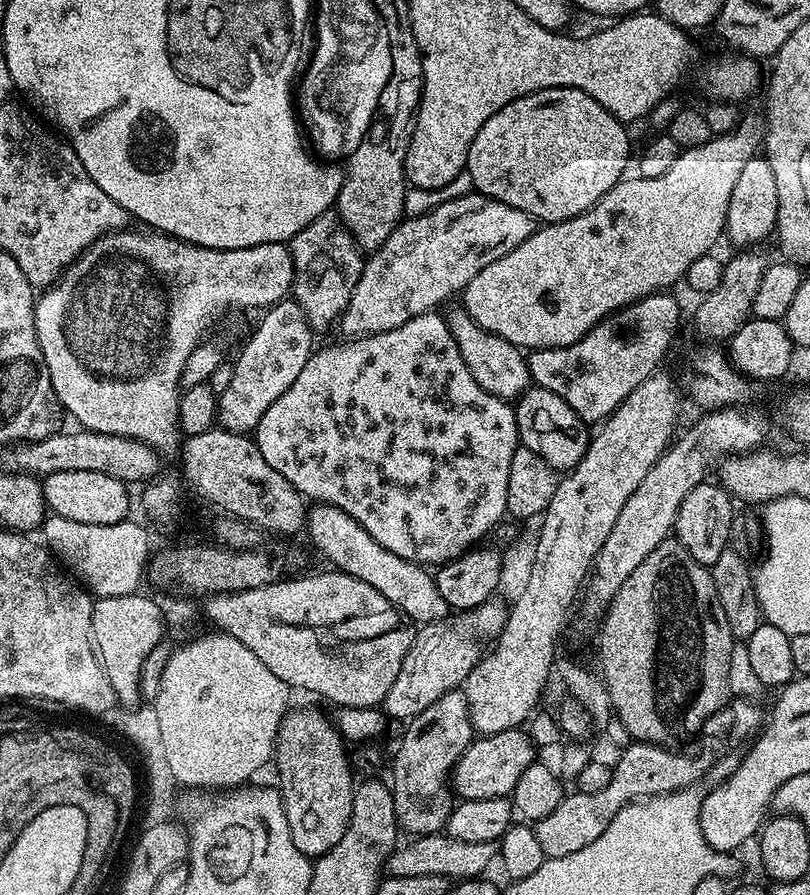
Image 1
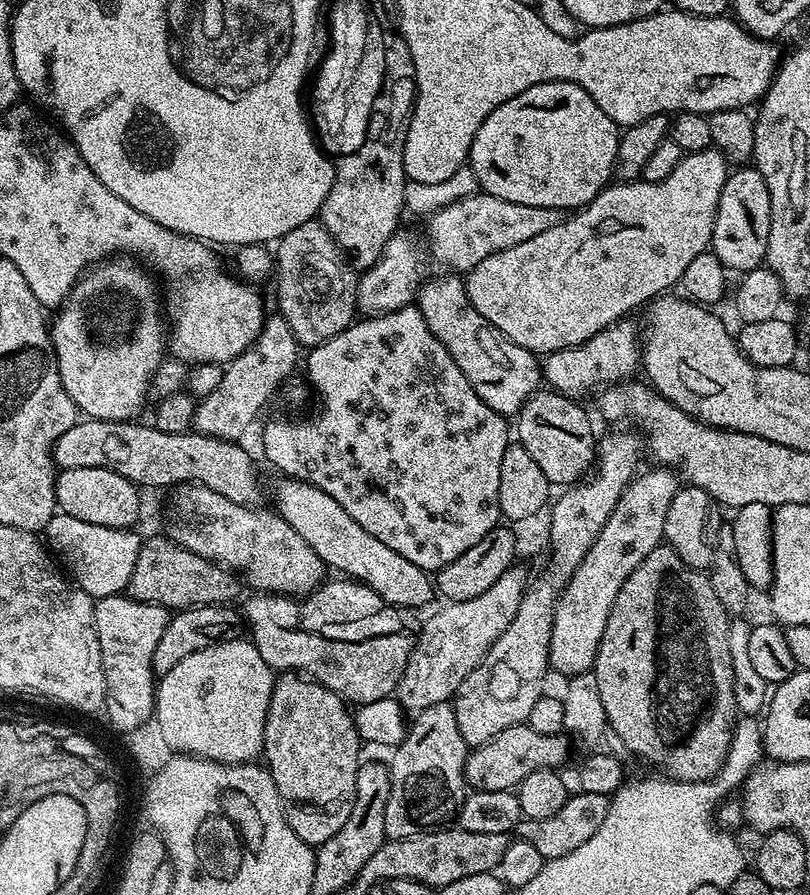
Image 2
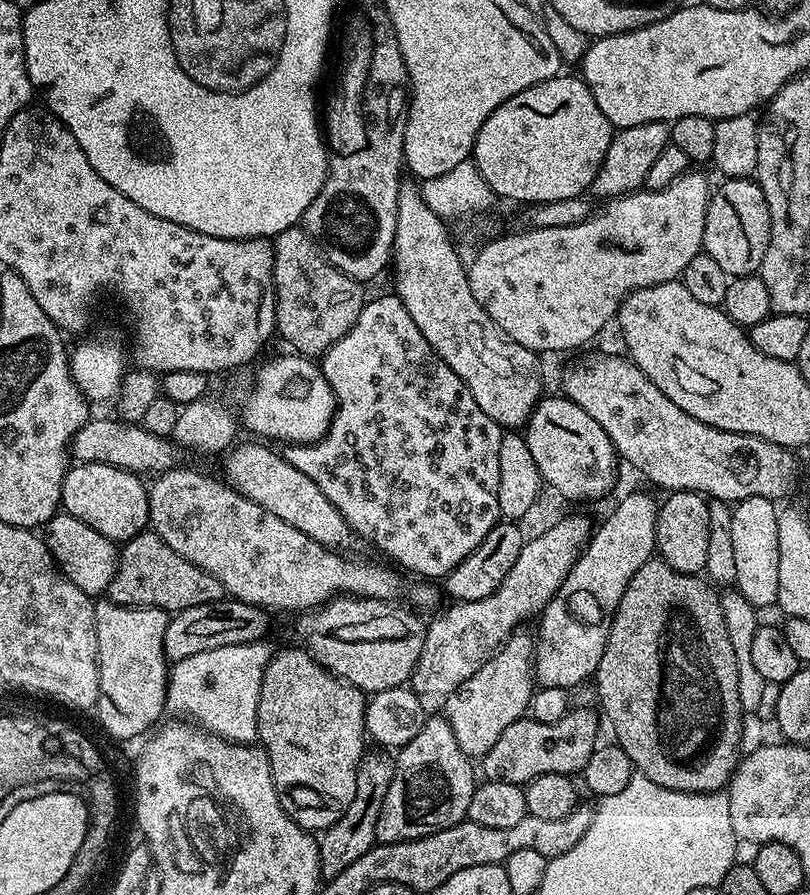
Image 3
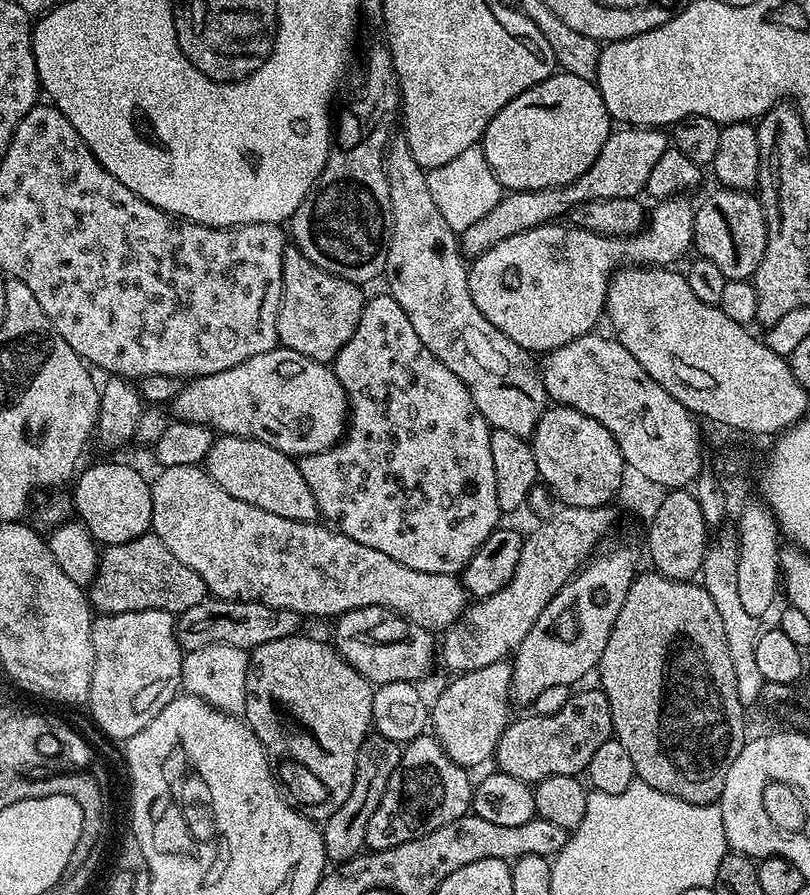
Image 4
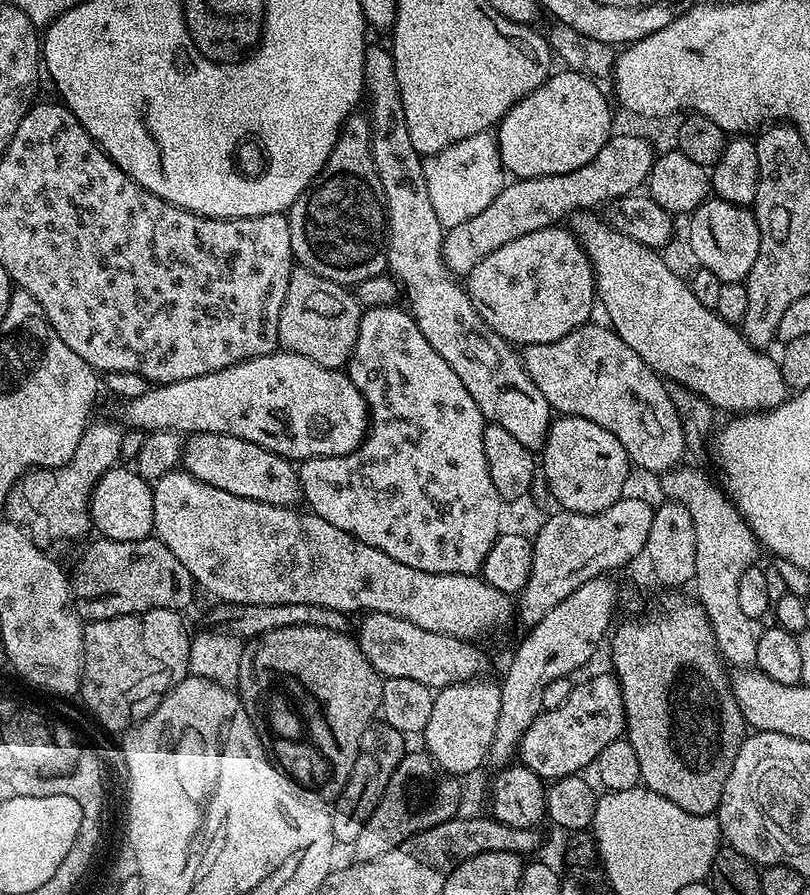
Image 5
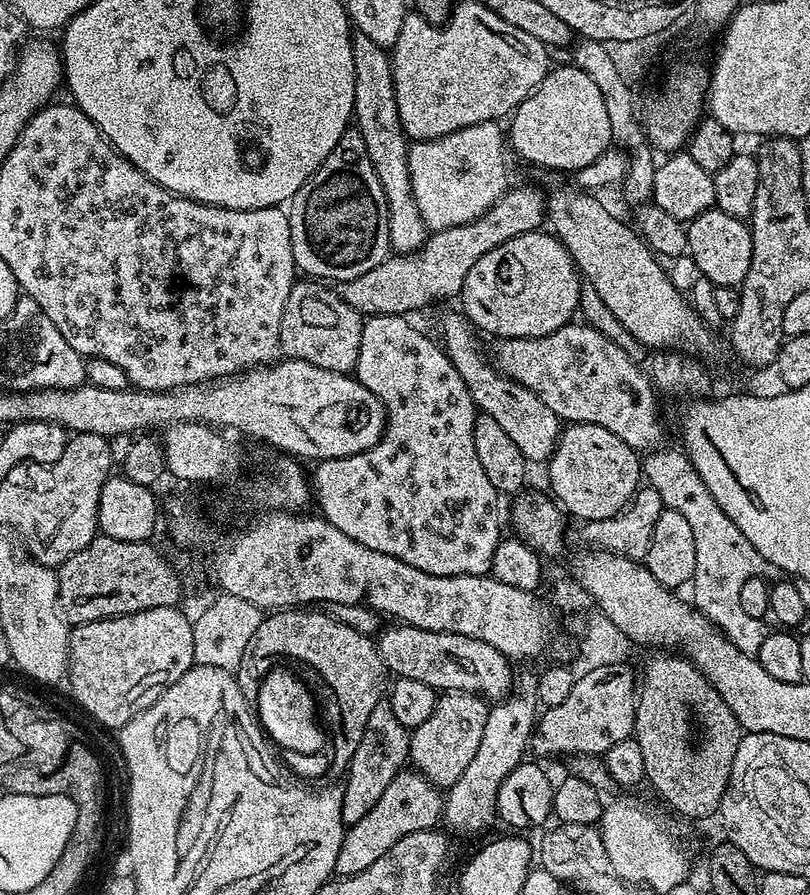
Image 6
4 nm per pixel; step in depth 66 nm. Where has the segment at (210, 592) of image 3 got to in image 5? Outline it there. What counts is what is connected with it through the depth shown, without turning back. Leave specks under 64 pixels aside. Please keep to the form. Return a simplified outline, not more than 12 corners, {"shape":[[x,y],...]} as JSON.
{"shape":[[96,538],[70,572],[81,621],[183,613],[190,570],[161,540]]}

